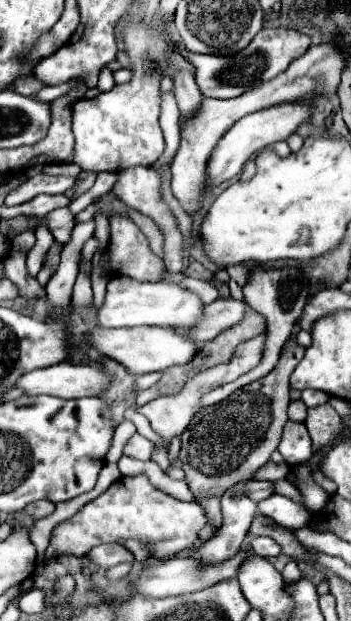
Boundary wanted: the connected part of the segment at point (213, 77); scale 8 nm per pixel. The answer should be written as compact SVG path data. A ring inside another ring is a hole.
M279 27L279 29L263 29L241 53L237 53L233 57L197 55L197 53L183 51L179 45L175 47L175 53L181 53L191 61L191 65L195 67L195 81L205 97L231 99L231 97L237 97L237 95L253 89L261 81L269 81L269 79L277 77L279 73L283 73L291 61L295 61L309 49L309 45L311 45L311 41L307 35L297 33L293 29Z

